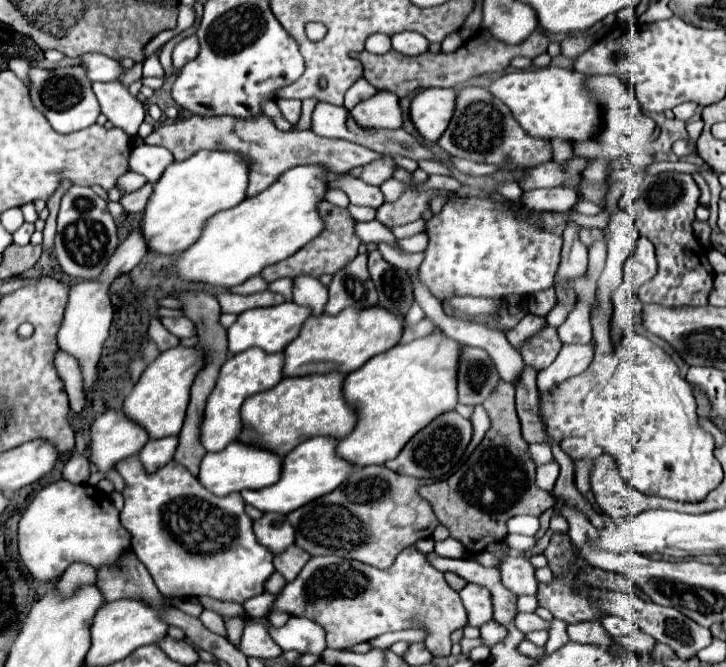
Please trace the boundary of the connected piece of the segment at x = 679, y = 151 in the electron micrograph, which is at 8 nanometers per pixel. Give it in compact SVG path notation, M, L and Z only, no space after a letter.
M681 138L681 140L677 140L675 144L673 144L673 152L679 156L679 158L683 158L683 156L693 156L693 154L697 154L697 150L695 150L695 146L693 146L693 142L691 140L685 140L685 138Z

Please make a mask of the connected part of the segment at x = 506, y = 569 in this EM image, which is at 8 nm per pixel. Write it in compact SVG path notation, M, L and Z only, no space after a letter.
M507 558L499 570L503 586L515 596L533 596L537 592L537 580L533 576L535 568L527 562L527 558Z

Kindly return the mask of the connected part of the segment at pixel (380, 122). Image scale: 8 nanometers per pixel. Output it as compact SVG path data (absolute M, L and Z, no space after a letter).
M377 92L371 98L359 102L351 116L363 128L401 128L399 98L393 92Z

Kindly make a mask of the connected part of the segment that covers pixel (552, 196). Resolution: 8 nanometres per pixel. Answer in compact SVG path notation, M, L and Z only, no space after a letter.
M555 186L555 188L539 188L523 194L521 206L527 212L543 212L543 210L553 210L553 212L563 212L573 208L577 202L579 194L573 186Z

